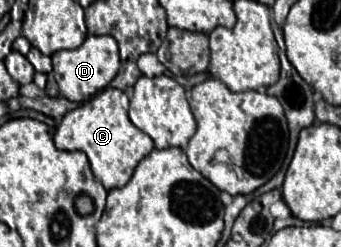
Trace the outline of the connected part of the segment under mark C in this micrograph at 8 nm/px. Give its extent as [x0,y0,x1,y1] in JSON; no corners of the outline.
[55,87,155,191]

